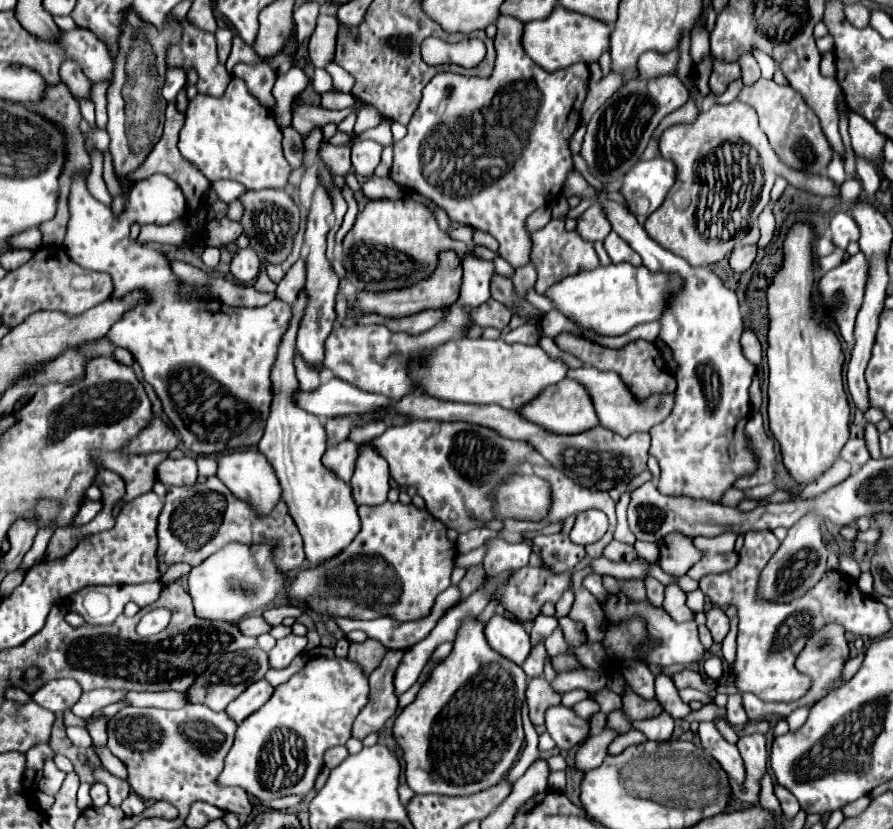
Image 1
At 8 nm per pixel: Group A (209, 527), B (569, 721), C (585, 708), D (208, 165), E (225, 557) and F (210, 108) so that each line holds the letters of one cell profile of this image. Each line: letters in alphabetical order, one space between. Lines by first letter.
A
B
C
D F
E

